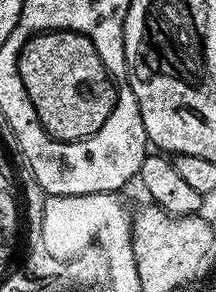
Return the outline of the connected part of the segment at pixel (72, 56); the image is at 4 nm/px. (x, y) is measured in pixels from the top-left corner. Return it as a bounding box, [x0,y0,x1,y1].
[19,29,117,142]

